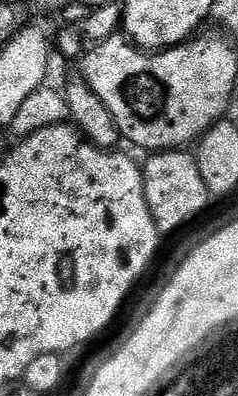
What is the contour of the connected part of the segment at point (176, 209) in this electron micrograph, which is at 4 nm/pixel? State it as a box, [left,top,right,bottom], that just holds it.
[143,149,210,235]

